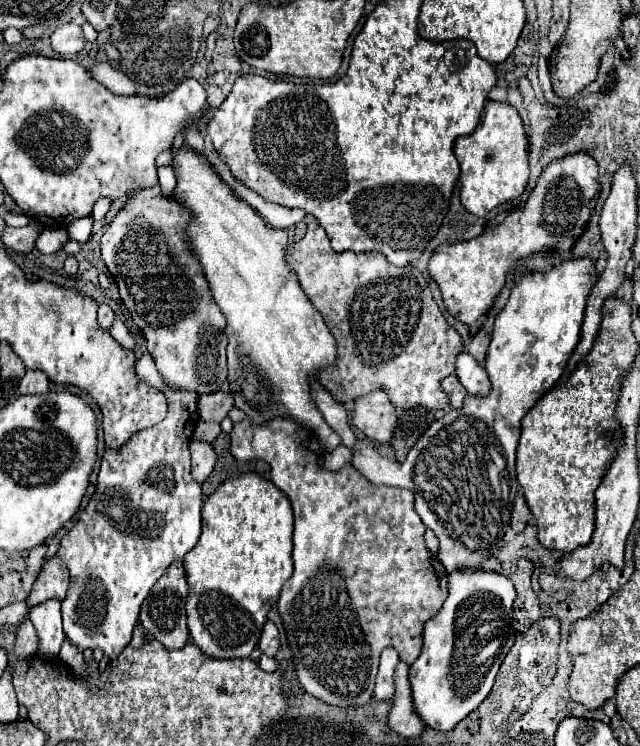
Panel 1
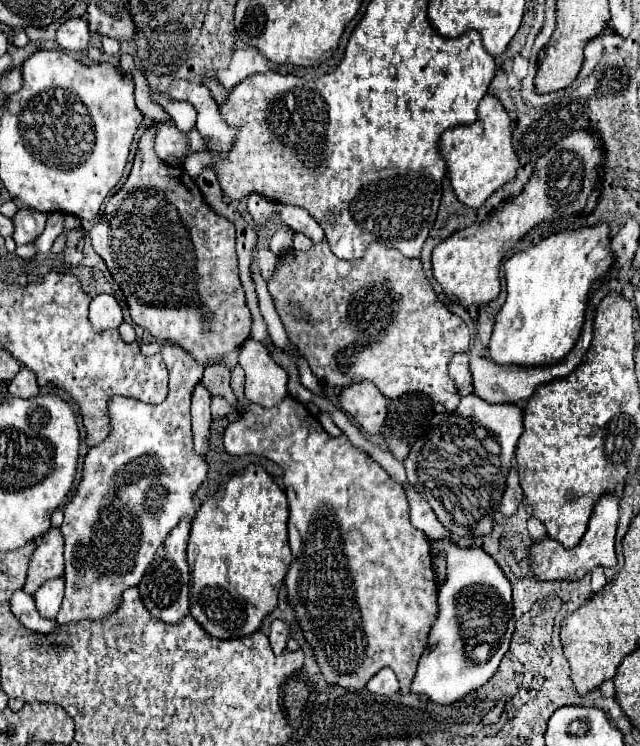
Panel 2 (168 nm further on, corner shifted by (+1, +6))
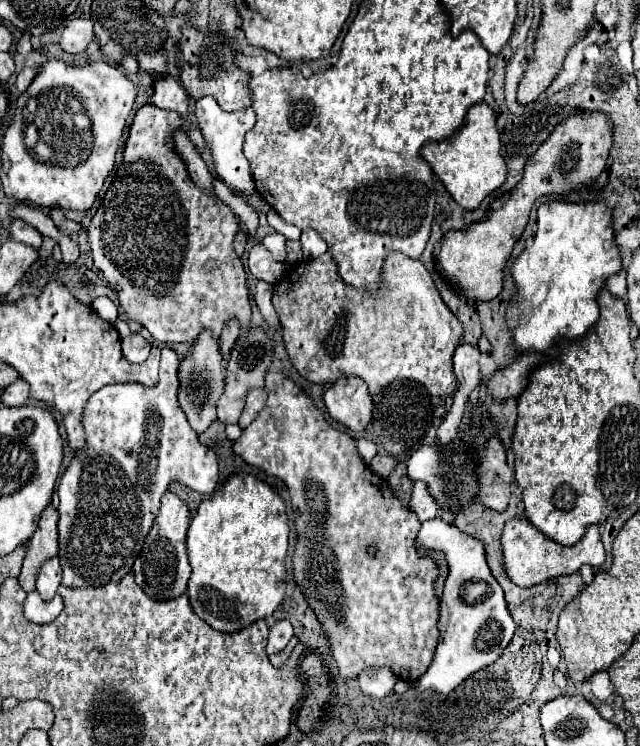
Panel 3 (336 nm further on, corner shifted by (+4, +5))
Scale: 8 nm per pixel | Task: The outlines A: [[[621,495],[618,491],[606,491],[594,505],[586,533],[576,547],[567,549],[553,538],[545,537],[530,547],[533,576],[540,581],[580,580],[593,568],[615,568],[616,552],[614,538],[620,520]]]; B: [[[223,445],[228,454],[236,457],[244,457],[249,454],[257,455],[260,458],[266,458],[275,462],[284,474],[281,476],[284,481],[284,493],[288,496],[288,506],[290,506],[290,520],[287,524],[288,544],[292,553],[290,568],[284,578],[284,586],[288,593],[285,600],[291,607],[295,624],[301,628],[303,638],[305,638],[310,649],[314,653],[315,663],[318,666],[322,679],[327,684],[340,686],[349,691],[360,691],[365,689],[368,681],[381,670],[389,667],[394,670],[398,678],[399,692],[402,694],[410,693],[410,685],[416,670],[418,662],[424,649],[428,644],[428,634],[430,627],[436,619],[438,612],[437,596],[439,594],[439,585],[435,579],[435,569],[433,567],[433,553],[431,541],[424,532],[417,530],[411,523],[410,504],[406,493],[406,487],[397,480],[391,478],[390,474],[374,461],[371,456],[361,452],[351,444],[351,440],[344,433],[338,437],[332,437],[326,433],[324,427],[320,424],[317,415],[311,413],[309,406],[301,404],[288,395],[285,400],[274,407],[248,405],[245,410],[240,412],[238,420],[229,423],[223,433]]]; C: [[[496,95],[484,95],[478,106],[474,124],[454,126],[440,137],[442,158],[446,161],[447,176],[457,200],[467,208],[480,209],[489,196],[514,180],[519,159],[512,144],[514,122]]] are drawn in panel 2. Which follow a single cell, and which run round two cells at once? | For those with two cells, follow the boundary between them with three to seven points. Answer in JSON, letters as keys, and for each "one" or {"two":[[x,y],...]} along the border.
{"A":"one","B":"one","C":"one"}

